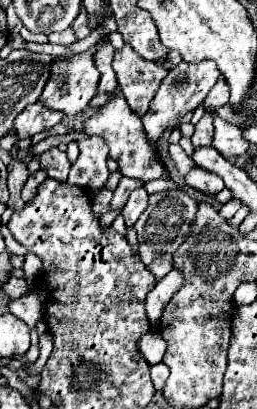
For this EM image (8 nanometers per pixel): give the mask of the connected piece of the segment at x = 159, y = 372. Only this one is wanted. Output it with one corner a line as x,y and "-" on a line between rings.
157,363
157,365
151,367
151,381
153,381
153,385
155,385
157,391
163,389
167,377
169,377
169,369
165,369
163,363

